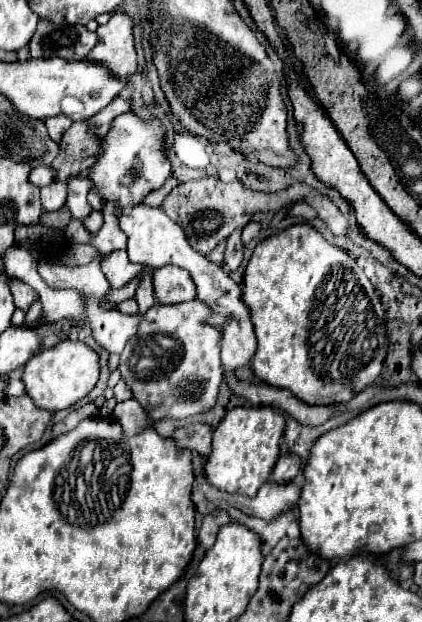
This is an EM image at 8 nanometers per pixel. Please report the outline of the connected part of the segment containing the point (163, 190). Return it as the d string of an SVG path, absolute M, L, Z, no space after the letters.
M173 175L167 179L167 183L165 185L161 185L157 191L151 191L145 199L143 199L143 203L145 205L149 205L149 207L159 207L161 203L163 203L163 199L169 195L169 191L173 189L173 187L177 187L179 185L179 179L175 179Z

